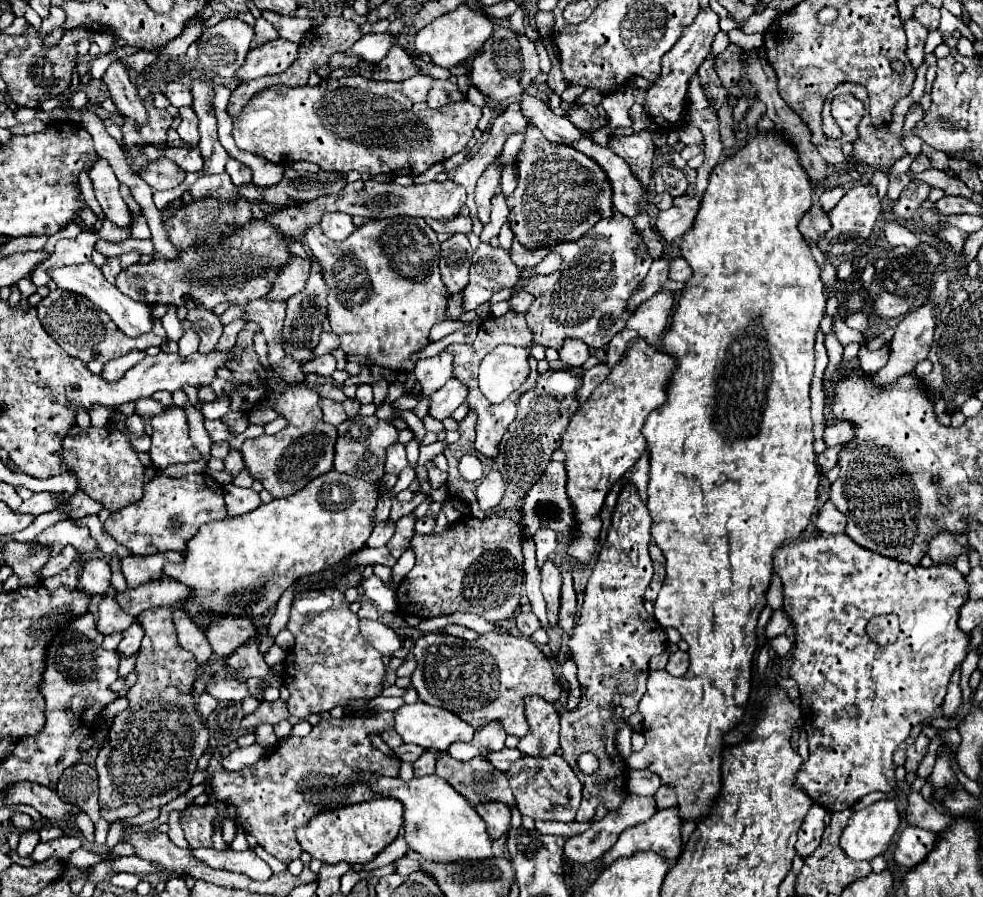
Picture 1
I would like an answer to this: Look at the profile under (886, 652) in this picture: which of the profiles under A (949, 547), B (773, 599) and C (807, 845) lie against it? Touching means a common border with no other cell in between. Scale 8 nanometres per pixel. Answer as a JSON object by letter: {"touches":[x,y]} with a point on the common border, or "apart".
{"A":{"touches":[945,563]},"B":{"touches":[781,586]},"C":{"touches":[822,806]}}

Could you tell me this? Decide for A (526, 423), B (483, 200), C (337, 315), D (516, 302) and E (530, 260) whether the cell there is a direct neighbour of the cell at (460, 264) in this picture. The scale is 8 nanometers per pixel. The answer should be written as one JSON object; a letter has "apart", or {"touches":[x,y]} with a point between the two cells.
{"A":"apart","B":"apart","C":{"touches":[439,271]},"D":"apart","E":"apart"}

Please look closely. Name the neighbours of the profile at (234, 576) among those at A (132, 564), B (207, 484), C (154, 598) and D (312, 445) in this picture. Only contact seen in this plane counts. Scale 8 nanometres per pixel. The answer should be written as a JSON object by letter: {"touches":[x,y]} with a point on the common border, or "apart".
{"A":{"touches":[171,562]},"B":{"touches":[198,530]},"C":{"touches":[183,584]},"D":{"touches":[304,486]}}

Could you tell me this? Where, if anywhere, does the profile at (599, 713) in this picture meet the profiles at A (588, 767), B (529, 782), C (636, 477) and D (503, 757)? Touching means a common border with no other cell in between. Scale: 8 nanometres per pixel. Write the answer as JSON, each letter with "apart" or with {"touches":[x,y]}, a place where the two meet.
{"A":{"touches":[585,773]},"B":{"touches":[578,781]},"C":{"touches":[637,492]},"D":"apart"}

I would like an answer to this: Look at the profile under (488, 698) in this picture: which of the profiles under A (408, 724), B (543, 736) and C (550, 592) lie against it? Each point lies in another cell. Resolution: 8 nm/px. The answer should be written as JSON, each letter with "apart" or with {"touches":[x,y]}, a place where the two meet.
{"A":{"touches":[449,711]},"B":{"touches":[524,710]},"C":"apart"}

